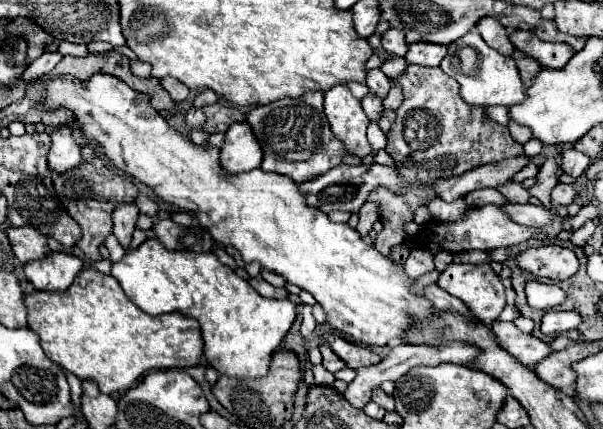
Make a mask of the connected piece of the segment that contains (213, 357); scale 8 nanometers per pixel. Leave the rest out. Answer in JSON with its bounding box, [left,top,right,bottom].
[110,238,296,378]

